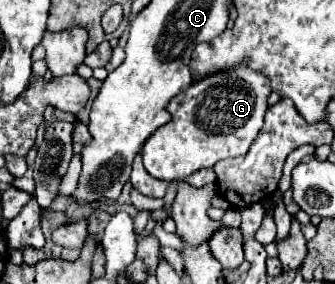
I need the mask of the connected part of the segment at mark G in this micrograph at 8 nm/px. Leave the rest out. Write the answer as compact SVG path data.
M246 62L194 80L168 104L172 120L144 142L144 168L156 178L172 182L210 168L218 160L244 156L264 124L270 92L270 78Z

